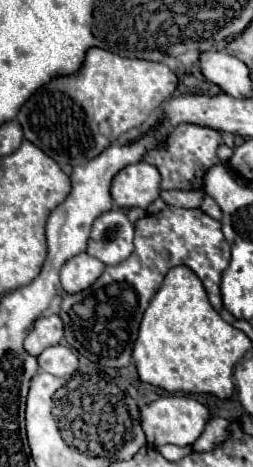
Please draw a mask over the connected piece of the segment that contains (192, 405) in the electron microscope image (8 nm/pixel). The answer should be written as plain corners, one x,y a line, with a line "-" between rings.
160,396
156,402
142,406
140,412
142,412
144,432
152,446
162,446
162,444
192,446
198,440
198,436
204,432
206,420
210,418
208,408
190,396

